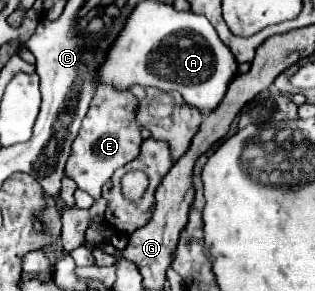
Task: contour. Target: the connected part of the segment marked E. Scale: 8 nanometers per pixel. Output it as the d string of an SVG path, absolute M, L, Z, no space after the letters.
M100 84L88 116L82 120L82 128L72 144L66 172L74 178L80 190L88 192L92 198L100 198L104 184L112 178L112 174L132 162L140 154L142 136L138 130L138 124L134 122L138 100L130 92L120 92L118 88L112 88L108 84Z

